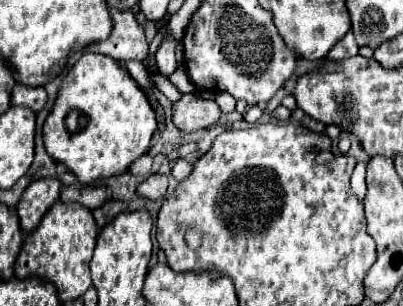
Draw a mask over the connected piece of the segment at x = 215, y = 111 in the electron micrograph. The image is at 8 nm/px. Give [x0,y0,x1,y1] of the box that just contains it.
[173,94,219,132]

